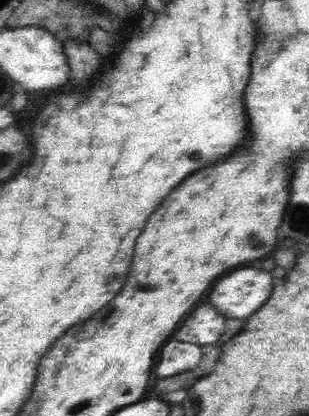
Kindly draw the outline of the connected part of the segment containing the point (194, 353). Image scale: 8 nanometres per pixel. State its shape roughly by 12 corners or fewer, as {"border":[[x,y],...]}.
{"border":[[172,339],[162,347],[158,377],[192,371],[202,347]]}

